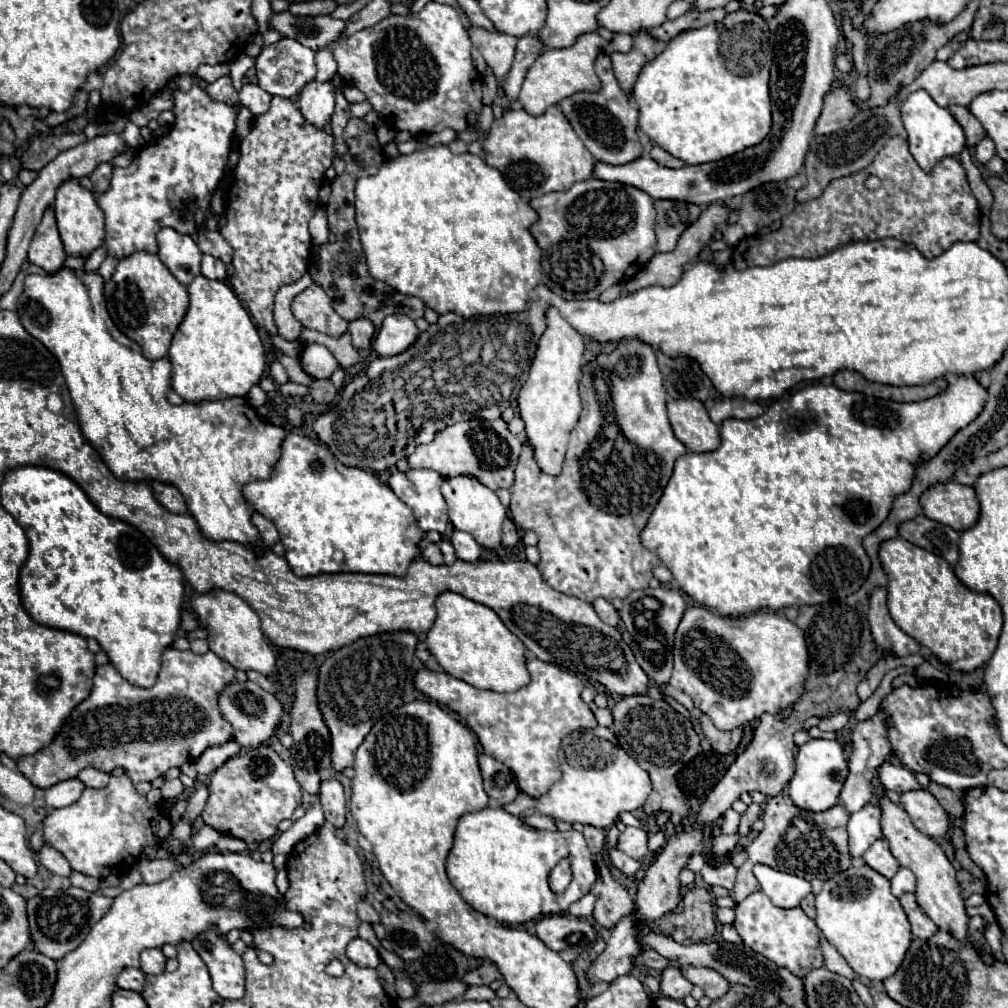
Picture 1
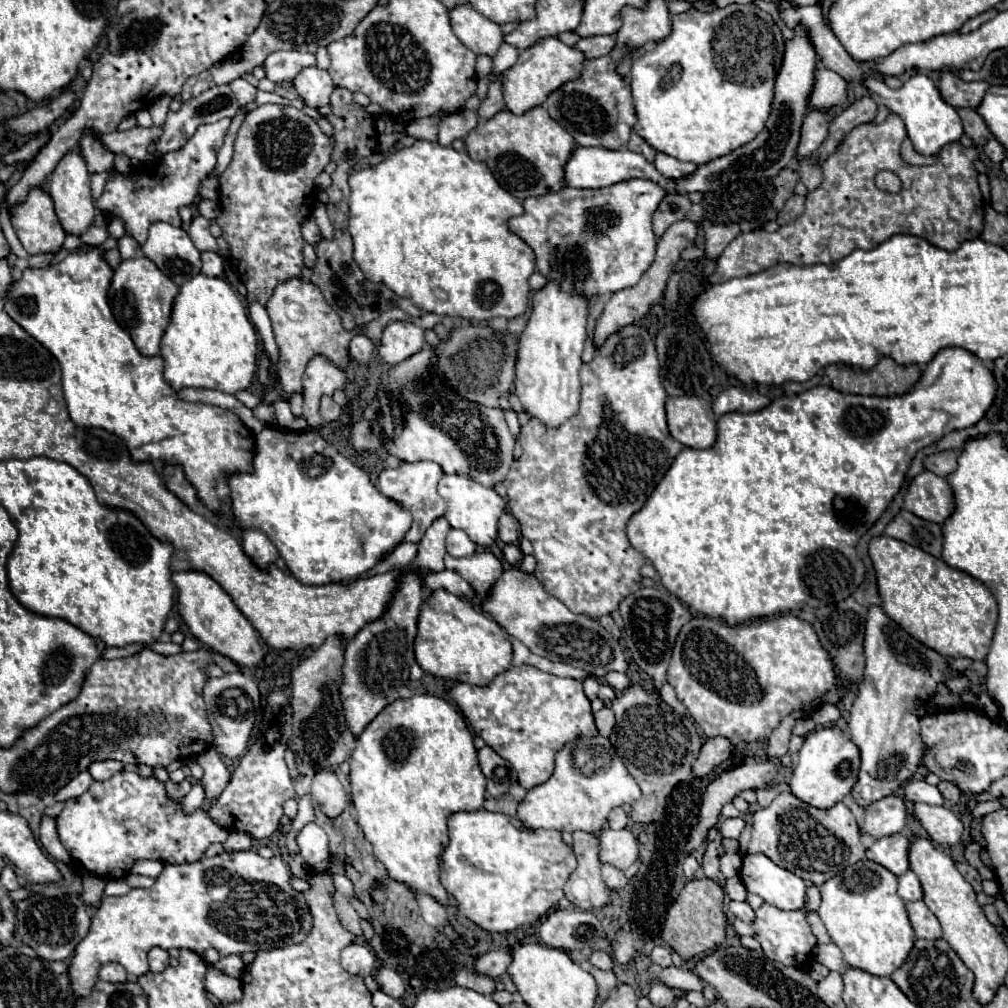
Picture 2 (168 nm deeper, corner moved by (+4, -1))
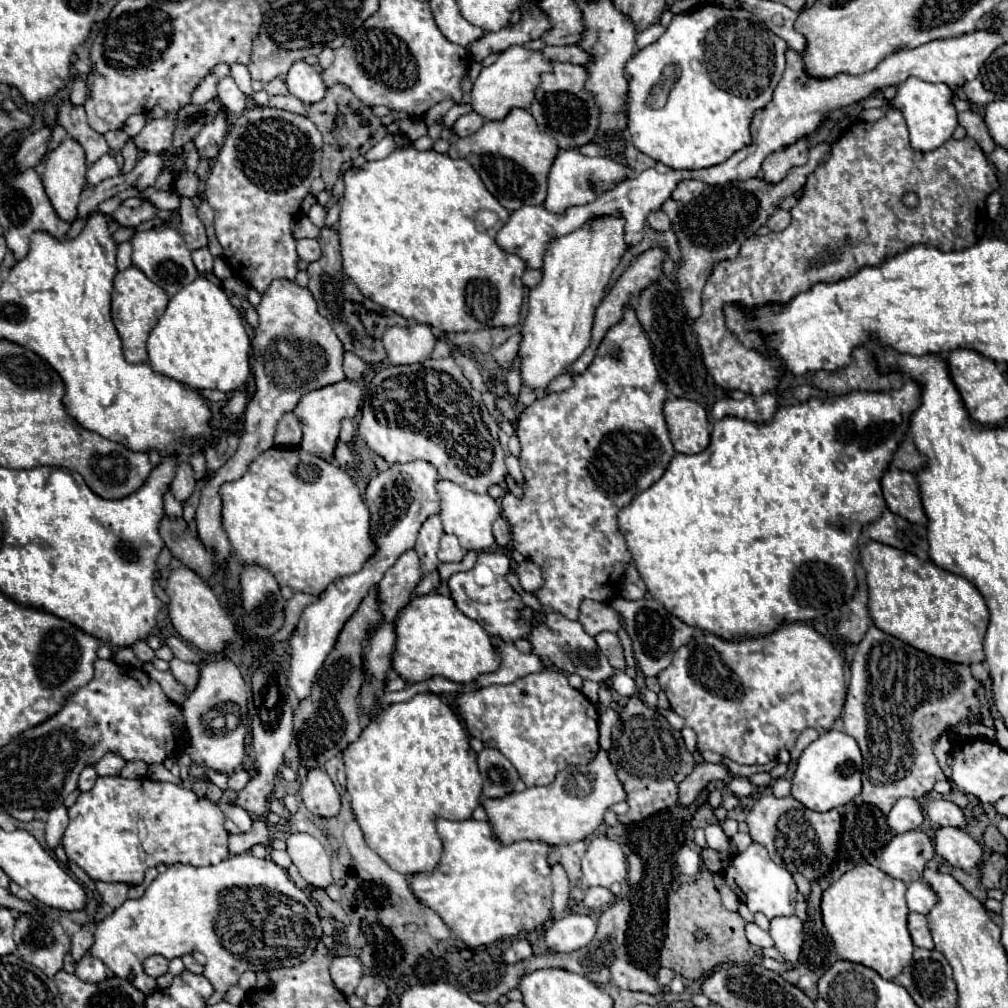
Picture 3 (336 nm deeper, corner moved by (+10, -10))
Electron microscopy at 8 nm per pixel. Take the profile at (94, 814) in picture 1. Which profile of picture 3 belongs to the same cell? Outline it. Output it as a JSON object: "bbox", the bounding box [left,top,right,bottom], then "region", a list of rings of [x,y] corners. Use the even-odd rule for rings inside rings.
{"bbox":[62,776,228,886],"region":[[[100,776],[92,790],[78,796],[68,814],[70,824],[64,832],[62,846],[68,854],[68,860],[76,862],[92,880],[124,882],[128,886],[136,886],[144,882],[144,872],[160,862],[210,866],[228,858],[228,832],[224,830],[224,814],[214,802],[196,796],[192,790],[186,790],[180,784],[156,782],[148,776],[134,780],[122,776]]]}

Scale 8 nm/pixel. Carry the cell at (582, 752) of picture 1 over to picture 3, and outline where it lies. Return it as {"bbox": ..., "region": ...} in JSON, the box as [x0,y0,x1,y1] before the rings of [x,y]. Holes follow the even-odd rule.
{"bbox":[482,750,626,846],"region":[[[598,750],[596,758],[590,764],[572,766],[558,772],[556,780],[548,786],[510,792],[508,796],[496,800],[486,798],[482,806],[494,830],[494,838],[500,844],[508,846],[518,840],[534,840],[558,846],[588,838],[602,824],[604,812],[620,800],[626,800],[626,792],[616,780],[616,772],[608,760],[608,754],[604,750]]]}

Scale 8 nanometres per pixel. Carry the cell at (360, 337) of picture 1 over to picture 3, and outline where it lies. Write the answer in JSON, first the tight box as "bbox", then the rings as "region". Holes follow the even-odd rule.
{"bbox":[344,352,366,380],"region":[[[344,352],[344,374],[346,374],[348,380],[358,380],[364,366],[366,366],[366,362],[360,360],[356,354]]]}

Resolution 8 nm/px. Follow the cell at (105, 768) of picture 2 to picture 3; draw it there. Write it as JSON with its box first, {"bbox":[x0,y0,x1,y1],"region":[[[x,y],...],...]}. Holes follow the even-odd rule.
{"bbox":[96,752,126,776],"region":[[[108,752],[108,754],[96,764],[96,772],[98,772],[98,776],[118,776],[124,766],[126,766],[126,760],[124,760],[120,754]]]}

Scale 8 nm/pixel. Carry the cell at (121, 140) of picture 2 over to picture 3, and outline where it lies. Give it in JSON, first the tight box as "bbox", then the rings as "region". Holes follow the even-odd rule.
{"bbox":[134,112,176,152],"region":[[[166,112],[164,118],[150,120],[134,138],[136,146],[146,152],[162,152],[172,146],[172,132],[176,128],[176,112]]]}

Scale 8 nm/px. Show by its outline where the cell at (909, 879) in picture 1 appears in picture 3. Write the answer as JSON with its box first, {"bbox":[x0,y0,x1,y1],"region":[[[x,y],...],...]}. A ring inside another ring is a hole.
{"bbox":[906,880,938,914],"region":[[[918,880],[918,882],[910,882],[910,884],[908,884],[906,902],[908,902],[910,912],[928,914],[928,912],[936,906],[938,896],[936,896],[936,892],[934,892],[926,882]]]}

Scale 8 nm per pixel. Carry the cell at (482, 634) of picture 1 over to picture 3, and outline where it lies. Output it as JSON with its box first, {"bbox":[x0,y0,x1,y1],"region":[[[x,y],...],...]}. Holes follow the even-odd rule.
{"bbox":[392,594,500,684],"region":[[[426,594],[412,598],[396,616],[396,644],[392,652],[392,670],[408,682],[422,682],[432,676],[444,676],[452,682],[468,684],[480,674],[494,672],[500,666],[490,636],[464,616],[450,596]]]}

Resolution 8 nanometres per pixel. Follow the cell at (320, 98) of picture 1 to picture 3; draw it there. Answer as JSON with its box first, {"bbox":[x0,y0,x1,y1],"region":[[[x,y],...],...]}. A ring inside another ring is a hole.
{"bbox":[286,60,324,104],"region":[[[298,60],[292,64],[286,76],[286,86],[292,96],[300,98],[304,104],[314,104],[324,98],[324,82],[322,76],[304,60]]]}

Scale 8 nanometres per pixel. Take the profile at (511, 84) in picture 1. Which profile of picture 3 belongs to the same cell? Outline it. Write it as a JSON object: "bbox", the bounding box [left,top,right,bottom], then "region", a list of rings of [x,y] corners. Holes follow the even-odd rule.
{"bbox":[452,112,484,138],"region":[[[470,112],[470,114],[460,116],[460,118],[454,122],[454,126],[452,126],[452,134],[458,136],[458,138],[464,138],[464,136],[470,136],[470,134],[478,132],[482,124],[484,124],[484,118],[478,116],[476,112]]]}

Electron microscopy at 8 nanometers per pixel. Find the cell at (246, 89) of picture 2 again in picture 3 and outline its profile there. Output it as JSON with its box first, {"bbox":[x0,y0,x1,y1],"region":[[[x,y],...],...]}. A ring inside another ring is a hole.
{"bbox":[218,76,246,114],"region":[[[226,76],[218,82],[218,98],[232,114],[240,114],[246,108],[246,96],[238,90],[232,76]]]}

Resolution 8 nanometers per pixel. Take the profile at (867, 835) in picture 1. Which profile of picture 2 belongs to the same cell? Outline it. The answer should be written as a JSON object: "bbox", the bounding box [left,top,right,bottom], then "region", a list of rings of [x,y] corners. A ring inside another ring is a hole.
{"bbox":[860,795,906,837],"region":[[[890,795],[864,809],[864,821],[860,823],[860,833],[870,837],[886,837],[904,831],[906,827],[906,807],[902,797]]]}

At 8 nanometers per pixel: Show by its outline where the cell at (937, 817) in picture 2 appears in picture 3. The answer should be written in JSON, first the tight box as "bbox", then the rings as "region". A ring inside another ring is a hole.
{"bbox":[934,828,984,872],"region":[[[938,828],[934,844],[936,852],[950,866],[980,872],[980,866],[984,862],[984,850],[972,836],[968,836],[960,828]]]}

